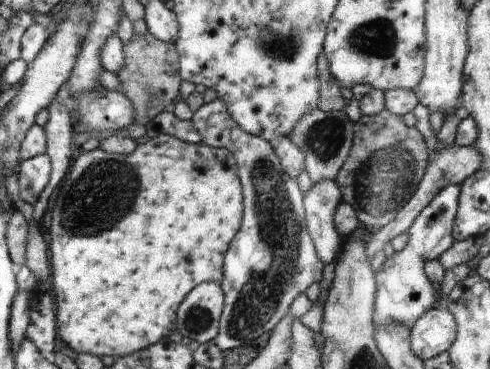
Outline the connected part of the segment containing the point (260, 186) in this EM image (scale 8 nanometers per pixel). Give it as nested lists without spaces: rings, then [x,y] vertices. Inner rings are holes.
[[[221,98],[204,103],[194,111],[191,120],[204,144],[228,149],[235,155],[242,187],[242,222],[224,257],[224,277],[220,283],[224,308],[214,339],[221,351],[232,350],[271,332],[289,315],[293,299],[309,287],[309,277],[300,270],[316,270],[316,279],[320,282],[324,263],[318,258],[308,227],[304,224],[304,194],[297,180],[285,175],[273,147],[263,138],[237,126]]]

